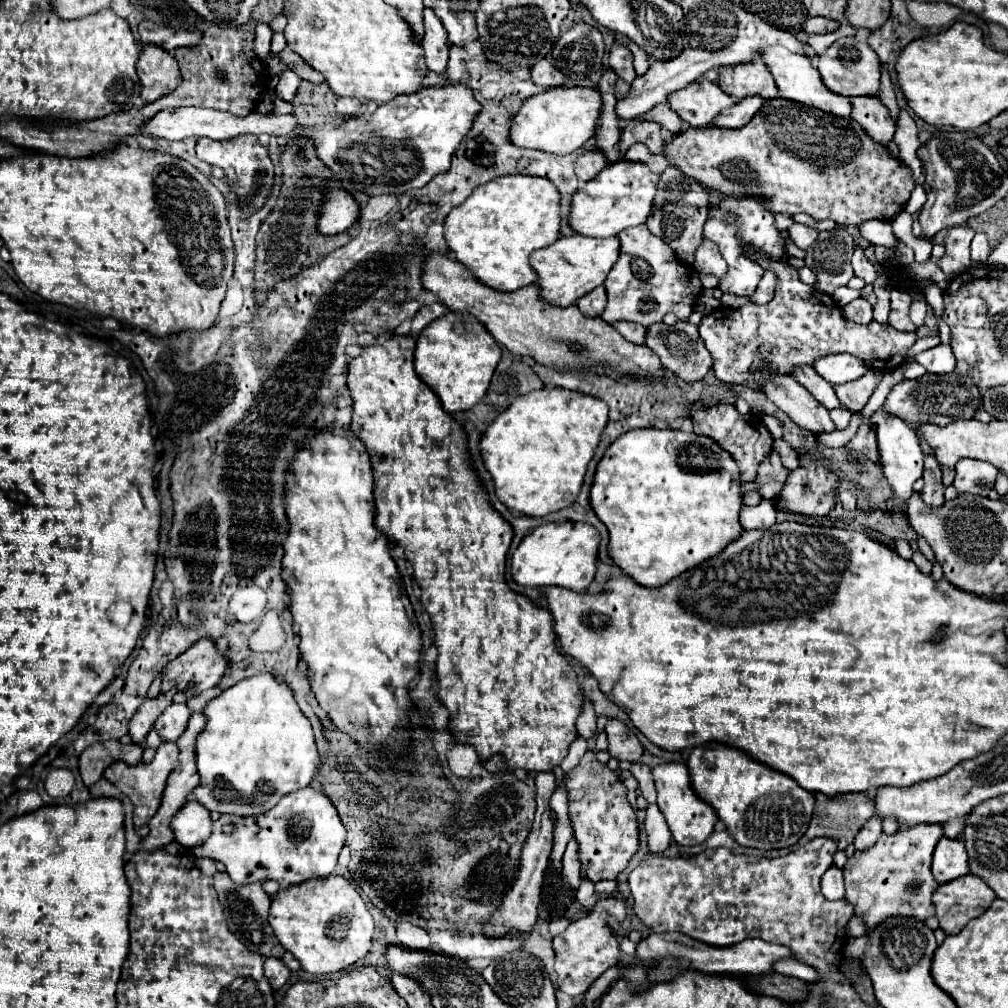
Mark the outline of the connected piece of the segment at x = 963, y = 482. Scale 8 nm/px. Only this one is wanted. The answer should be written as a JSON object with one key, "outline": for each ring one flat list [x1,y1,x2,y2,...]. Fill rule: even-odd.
{"outline":[[960,460,956,464,956,478,952,486,958,494,986,494,986,462,980,460]]}

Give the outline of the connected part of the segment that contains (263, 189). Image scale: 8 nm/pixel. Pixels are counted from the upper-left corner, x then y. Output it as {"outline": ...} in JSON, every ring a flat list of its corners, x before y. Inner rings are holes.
{"outline":[[238,136,234,140,224,140,224,142,200,138,196,144,196,156,200,160,204,160,206,164,220,166,224,170,224,174,226,174,228,182,232,184,232,190,238,198,238,204,246,216,250,216,252,212,260,210,266,204,270,190,274,186,276,170,268,156,268,150,258,144,256,136]]}

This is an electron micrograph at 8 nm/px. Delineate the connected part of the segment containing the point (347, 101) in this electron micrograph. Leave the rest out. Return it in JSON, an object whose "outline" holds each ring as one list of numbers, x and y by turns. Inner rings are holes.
{"outline":[[338,98,336,100,336,112,340,116,356,116,362,102,358,98]]}

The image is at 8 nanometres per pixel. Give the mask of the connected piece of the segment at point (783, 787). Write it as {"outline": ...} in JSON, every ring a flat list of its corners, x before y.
{"outline":[[724,744,694,748,686,766,694,792,714,808,740,846,780,850,794,846,806,834,814,810,814,794,798,788,790,776,782,776,782,772,774,772,750,760,744,752,734,752,734,748,726,748]]}

